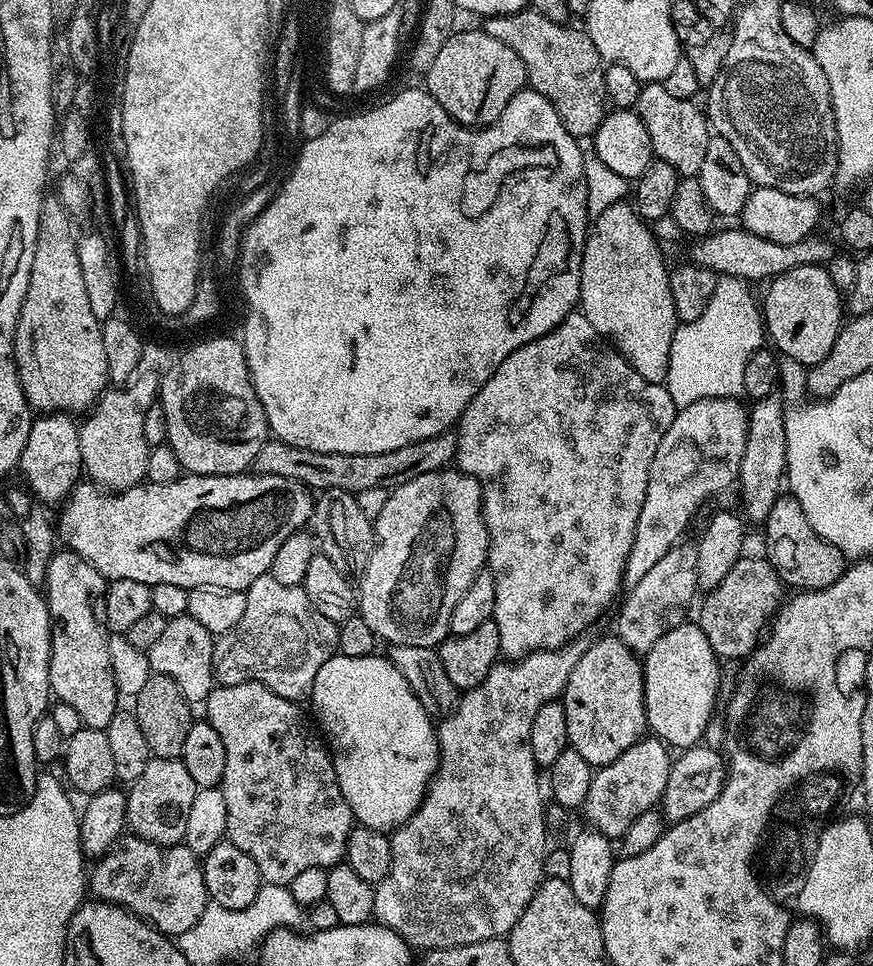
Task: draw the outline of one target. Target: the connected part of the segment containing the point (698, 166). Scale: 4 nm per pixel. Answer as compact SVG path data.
M648 82L641 87L638 102L634 109L646 126L646 134L650 134L653 157L674 166L674 170L680 177L699 176L702 170L702 158L706 154L706 142L710 135L710 125L705 109L701 105L699 108L696 103L695 99L674 98L674 94L670 94L670 90L666 90L663 82Z

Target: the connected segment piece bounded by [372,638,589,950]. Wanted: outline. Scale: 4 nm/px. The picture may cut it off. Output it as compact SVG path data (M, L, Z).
M577 638L570 641L569 644L564 644L561 648L545 648L529 652L527 656L521 656L511 662L497 662L487 678L476 688L465 691L459 697L455 707L447 713L449 716L444 721L439 721L436 737L440 747L440 761L436 767L436 775L432 777L432 782L428 785L427 792L424 793L424 801L420 804L418 811L391 833L390 874L375 885L376 893L374 894L374 910L372 911L375 923L397 932L413 949L457 948L483 940L498 940L507 937L512 927L518 922L518 918L522 918L522 910L526 910L530 898L534 898L536 889L545 879L544 858L550 848L550 843L548 844L548 830L550 828L545 819L546 801L544 802L544 796L540 793L542 776L538 771L538 765L534 762L534 754L530 750L530 725L534 722L534 714L538 714L539 708L546 706L546 702L560 700L563 697L570 674L574 670L574 666L578 666L578 658L582 658L582 654L588 646L587 639Z

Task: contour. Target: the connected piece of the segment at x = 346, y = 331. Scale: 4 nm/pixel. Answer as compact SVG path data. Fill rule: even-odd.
M423 87L408 88L397 94L393 100L372 108L369 112L356 112L353 116L344 116L333 122L329 128L317 131L312 136L316 144L308 138L308 152L303 152L300 168L294 170L292 184L284 187L284 196L273 198L269 206L259 217L249 224L243 235L243 247L240 249L238 269L240 268L240 288L244 291L244 300L248 303L248 317L244 320L244 357L248 363L248 373L252 379L254 390L262 402L262 410L268 419L268 427L275 439L286 442L290 446L298 446L306 450L333 452L334 454L386 454L386 450L398 450L398 446L410 446L410 442L418 442L422 438L434 438L438 434L449 431L459 421L466 406L490 382L494 370L514 354L522 346L542 338L550 330L554 330L567 318L580 302L580 263L584 257L584 241L590 232L590 217L587 210L586 178L583 176L583 154L578 150L576 137L570 135L566 126L562 126L562 118L558 118L558 110L542 94L525 90L510 98L510 106L502 110L502 114L486 128L465 128L463 124L452 120L442 106Z

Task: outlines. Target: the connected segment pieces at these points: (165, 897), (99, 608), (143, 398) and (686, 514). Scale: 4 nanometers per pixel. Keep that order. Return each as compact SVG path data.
M125 834L113 844L107 854L99 857L93 864L96 865L93 868L91 865L86 884L95 899L105 900L107 904L116 904L119 908L133 912L135 916L141 916L147 924L169 938L186 934L186 930L190 930L190 926L198 922L202 910L206 910L210 902L201 857L195 856L182 842L155 844L149 840L143 840L140 836Z
M71 550L52 553L43 586L48 617L52 620L51 695L59 703L71 706L82 717L86 728L104 729L118 710L114 670L110 670L110 633L102 619L106 614L104 595L107 589L108 581L104 576L78 553Z
M141 371L123 386L112 386L100 393L99 400L83 417L80 429L83 471L89 481L112 492L125 492L141 483L146 474L146 458L150 445L142 434L142 421L146 410L157 403L160 376Z
M706 398L679 409L674 422L670 422L670 430L666 430L662 442L658 442L654 462L650 462L646 502L642 502L634 546L630 546L630 558L626 558L624 567L625 585L638 583L663 558L666 550L685 539L684 531L692 515L711 496L739 481L748 433L748 408L740 403L739 399Z

